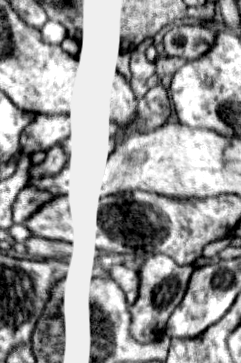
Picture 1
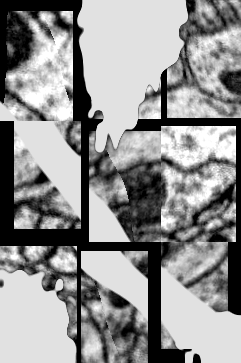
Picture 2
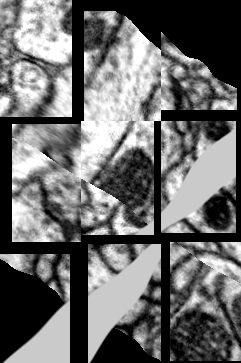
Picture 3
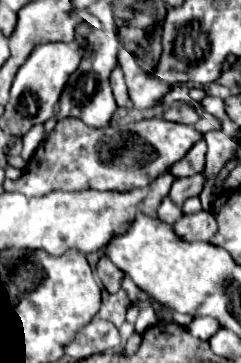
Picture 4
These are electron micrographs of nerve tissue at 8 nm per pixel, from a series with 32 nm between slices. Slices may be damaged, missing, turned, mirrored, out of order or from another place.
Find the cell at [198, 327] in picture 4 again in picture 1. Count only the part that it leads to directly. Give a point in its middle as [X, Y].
[52, 32]

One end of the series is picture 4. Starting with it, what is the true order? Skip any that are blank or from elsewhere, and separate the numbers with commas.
4, 1, 3, 2

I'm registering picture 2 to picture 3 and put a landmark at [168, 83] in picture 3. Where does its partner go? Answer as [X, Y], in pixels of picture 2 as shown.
[225, 188]

